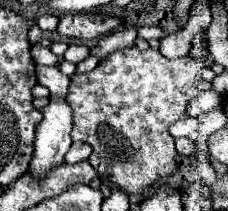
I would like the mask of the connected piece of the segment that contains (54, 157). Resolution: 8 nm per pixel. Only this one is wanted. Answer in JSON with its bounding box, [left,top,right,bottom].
[29,96,73,178]

